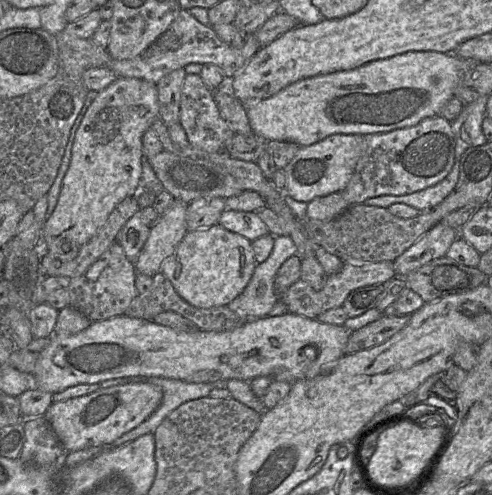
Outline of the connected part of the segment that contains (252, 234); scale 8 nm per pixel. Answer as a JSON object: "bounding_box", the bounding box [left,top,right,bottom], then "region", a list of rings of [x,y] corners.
{"bounding_box":[218,210,270,241],"region":[[[224,210],[218,223],[225,229],[238,233],[250,241],[270,234],[266,224],[254,211]]]}

